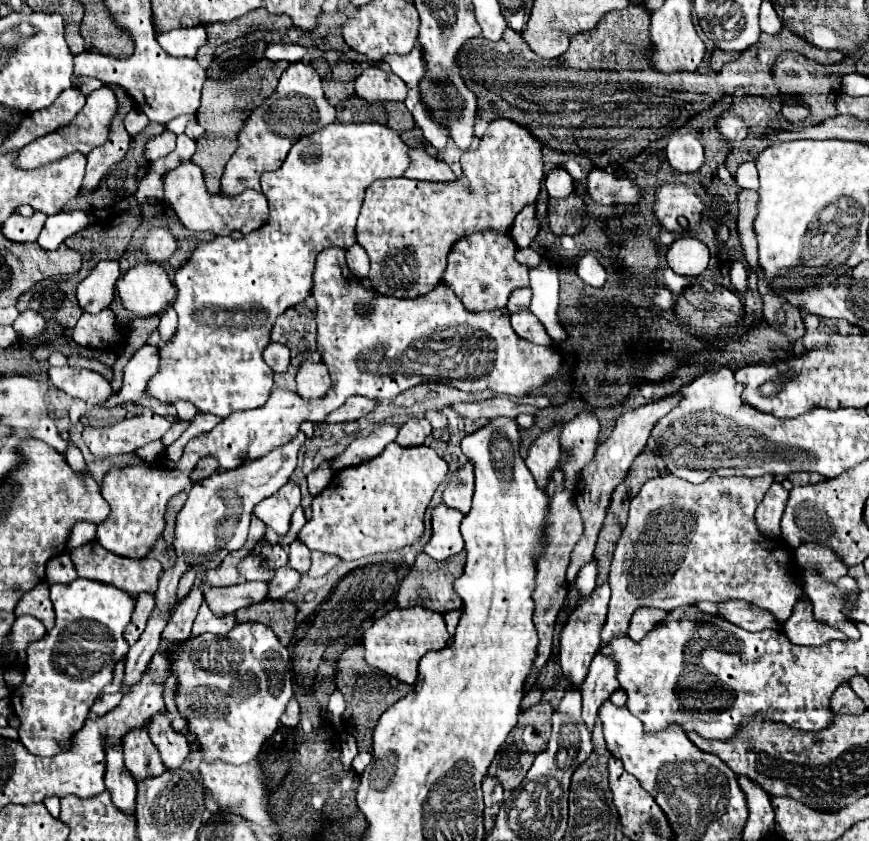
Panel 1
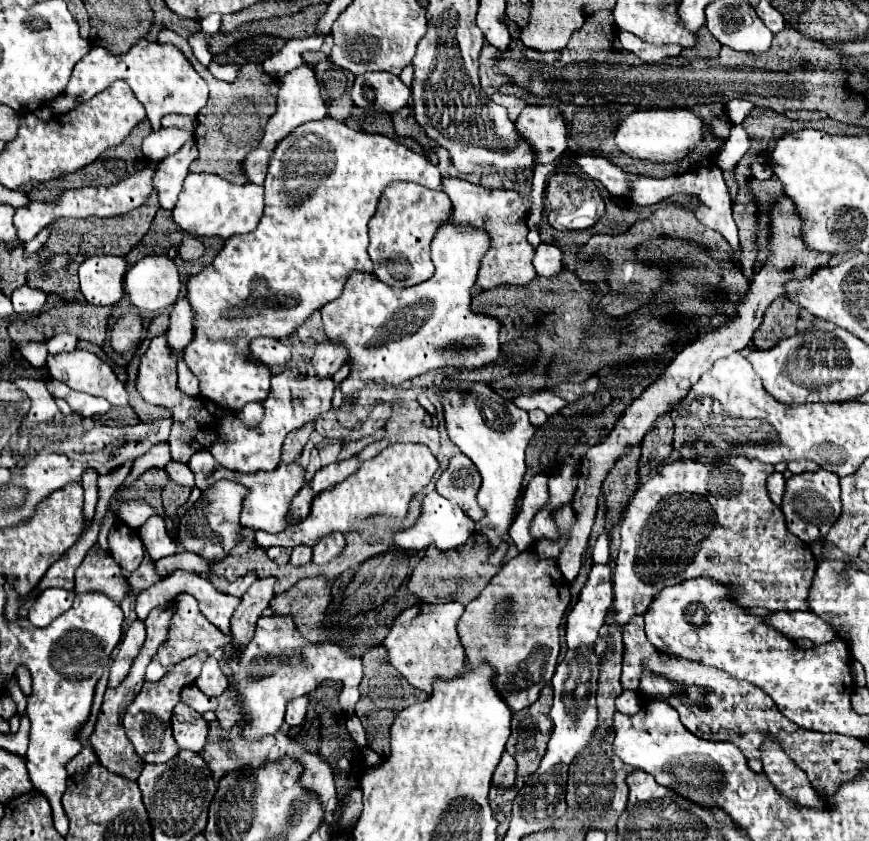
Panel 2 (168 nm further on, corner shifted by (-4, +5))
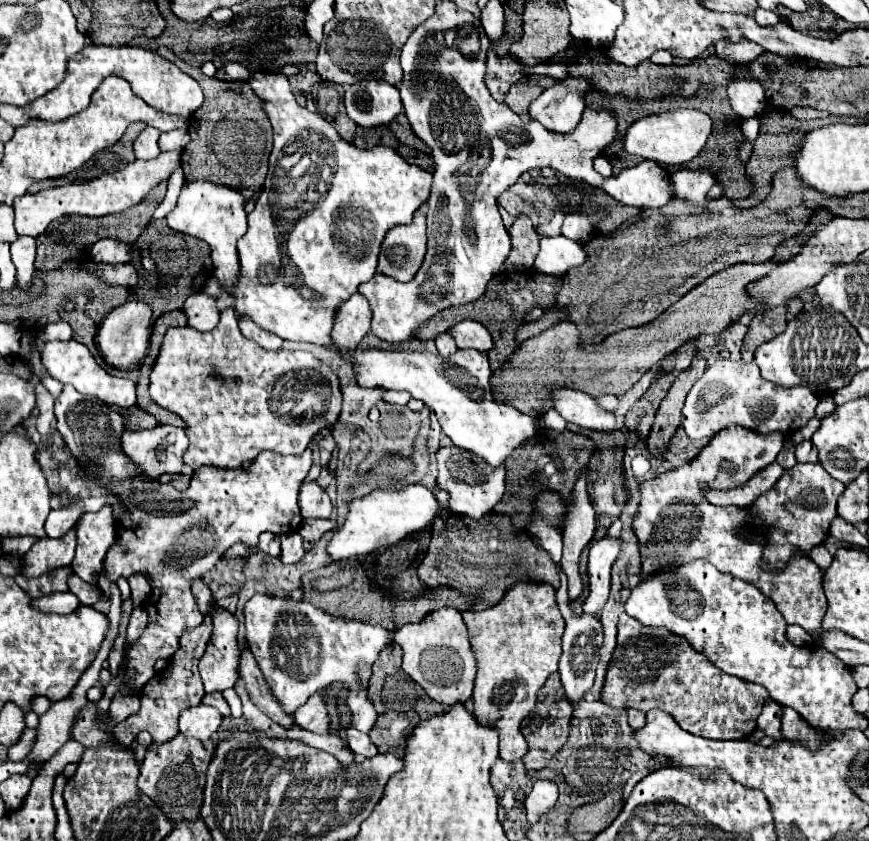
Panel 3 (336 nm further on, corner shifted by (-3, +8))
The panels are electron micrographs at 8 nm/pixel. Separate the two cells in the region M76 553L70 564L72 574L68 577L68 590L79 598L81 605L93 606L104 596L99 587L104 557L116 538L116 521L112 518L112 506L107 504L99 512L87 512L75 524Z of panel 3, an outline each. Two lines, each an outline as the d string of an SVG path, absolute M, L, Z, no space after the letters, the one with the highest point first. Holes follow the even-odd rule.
M107 504L99 512L87 512L75 524L76 553L70 564L72 574L80 577L89 585L99 587L99 576L102 574L104 557L116 538L116 521L112 518L112 506Z
M71 574L68 577L67 584L68 590L79 598L81 605L93 606L104 596L100 588L89 585L75 574Z

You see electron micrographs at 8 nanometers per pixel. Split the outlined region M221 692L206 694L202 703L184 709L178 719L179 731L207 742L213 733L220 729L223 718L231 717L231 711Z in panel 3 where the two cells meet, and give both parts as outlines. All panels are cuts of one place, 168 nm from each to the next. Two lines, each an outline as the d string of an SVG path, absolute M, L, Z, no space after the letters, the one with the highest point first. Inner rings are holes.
M216 691L213 693L206 694L202 699L203 704L210 705L210 707L216 707L219 712L221 712L221 716L228 718L231 717L231 711L229 709L229 705L227 705L227 701L224 699L221 692Z
M202 702L180 713L179 731L199 741L207 742L209 737L220 729L223 718L216 707L210 707Z

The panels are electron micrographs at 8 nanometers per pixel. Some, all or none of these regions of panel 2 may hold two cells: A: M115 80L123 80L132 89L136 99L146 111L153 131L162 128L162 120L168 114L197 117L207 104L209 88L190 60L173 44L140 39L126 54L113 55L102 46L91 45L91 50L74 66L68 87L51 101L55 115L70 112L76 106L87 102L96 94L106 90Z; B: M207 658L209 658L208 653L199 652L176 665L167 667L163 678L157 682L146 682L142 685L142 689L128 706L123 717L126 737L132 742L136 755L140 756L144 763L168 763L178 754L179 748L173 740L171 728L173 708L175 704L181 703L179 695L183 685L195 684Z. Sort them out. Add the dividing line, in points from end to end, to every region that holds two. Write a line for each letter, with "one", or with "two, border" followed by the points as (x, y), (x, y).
A: one
B: one

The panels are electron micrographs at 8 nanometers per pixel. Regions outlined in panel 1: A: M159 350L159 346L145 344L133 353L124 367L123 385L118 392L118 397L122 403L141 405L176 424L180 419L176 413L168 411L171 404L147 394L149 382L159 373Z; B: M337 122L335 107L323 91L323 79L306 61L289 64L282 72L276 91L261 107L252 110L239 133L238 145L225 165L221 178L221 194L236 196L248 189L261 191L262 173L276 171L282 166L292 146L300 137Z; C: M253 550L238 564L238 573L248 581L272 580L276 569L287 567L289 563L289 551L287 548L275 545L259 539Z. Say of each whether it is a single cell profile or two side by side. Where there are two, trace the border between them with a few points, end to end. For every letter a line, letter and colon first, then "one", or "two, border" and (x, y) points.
A: one
B: one
C: one

